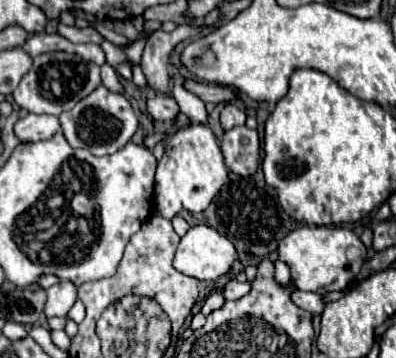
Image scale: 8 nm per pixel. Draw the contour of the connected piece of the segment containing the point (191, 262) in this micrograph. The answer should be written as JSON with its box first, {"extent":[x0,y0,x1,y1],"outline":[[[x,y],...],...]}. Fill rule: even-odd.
{"extent":[173,226,235,280],"outline":[[[193,226],[181,238],[173,266],[197,280],[217,280],[227,274],[235,260],[235,246],[215,228]]]}

